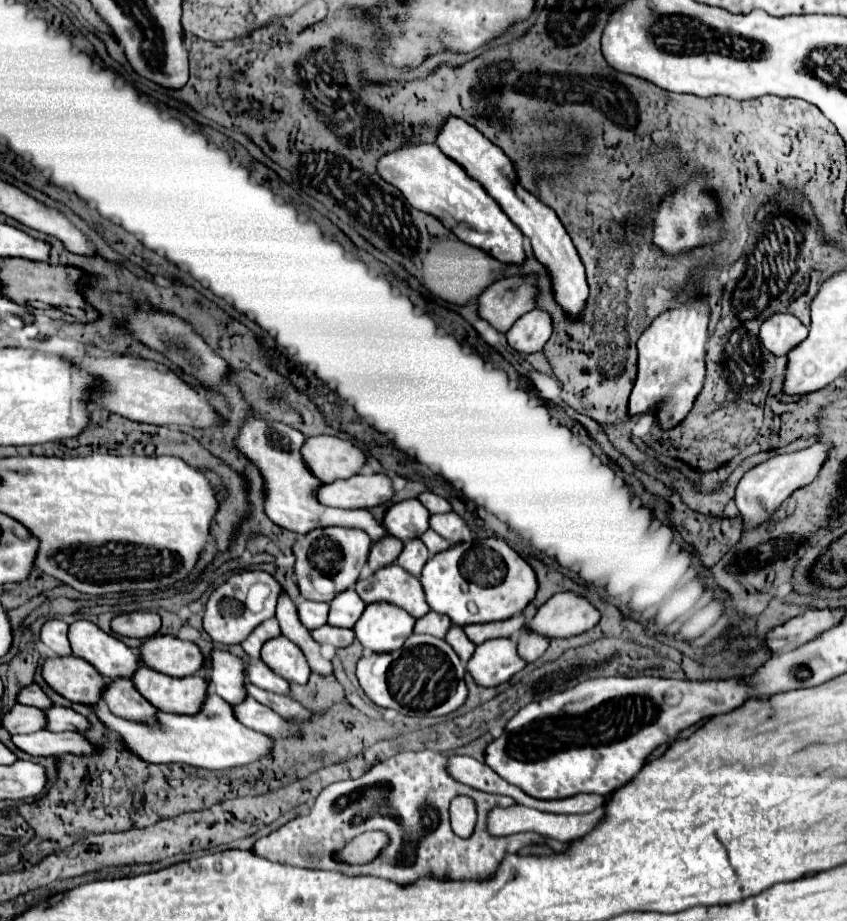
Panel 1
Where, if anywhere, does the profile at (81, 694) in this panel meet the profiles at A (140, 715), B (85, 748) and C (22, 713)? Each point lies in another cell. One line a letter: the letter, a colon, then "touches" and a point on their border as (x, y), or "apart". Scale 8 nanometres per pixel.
A: touches (103, 692)
B: apart
C: apart

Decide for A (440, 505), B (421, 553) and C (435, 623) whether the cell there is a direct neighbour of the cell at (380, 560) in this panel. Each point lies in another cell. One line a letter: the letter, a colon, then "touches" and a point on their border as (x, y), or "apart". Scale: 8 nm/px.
A: apart
B: touches (400, 553)
C: apart

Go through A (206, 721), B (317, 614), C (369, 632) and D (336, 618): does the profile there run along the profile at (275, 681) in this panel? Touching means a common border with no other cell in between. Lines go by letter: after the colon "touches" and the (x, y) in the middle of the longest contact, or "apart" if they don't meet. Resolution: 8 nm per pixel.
A: apart
B: apart
C: apart
D: apart

